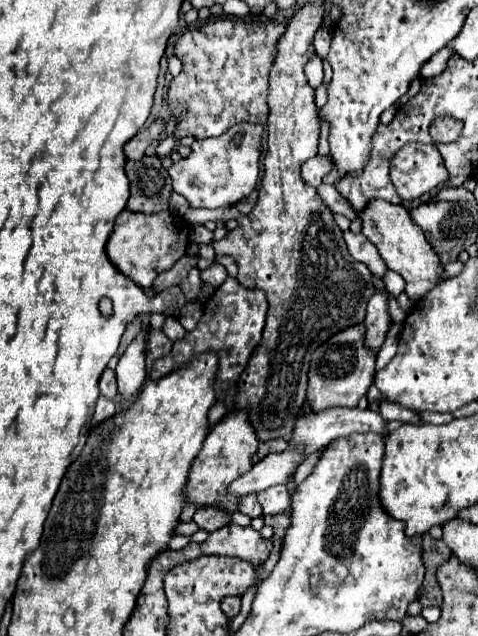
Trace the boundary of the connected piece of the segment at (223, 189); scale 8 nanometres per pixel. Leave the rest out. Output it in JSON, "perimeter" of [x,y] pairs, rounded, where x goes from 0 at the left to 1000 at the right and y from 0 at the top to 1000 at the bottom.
{"perimeter":[[[494,193],[485,203],[456,215],[423,219],[402,228],[402,241],[389,250],[364,256],[351,272],[360,278],[360,297],[377,303],[402,325],[460,329],[485,325],[515,313],[540,288],[544,237],[548,237],[552,200],[536,193]]]}

